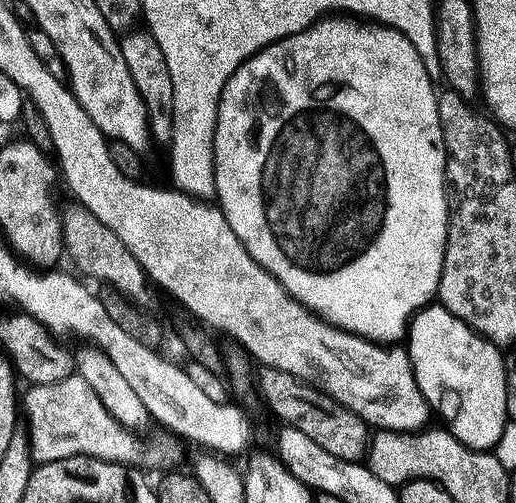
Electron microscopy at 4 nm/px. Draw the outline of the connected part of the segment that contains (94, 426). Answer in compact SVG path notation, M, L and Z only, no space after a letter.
M73 374L58 384L34 386L29 396L24 396L23 407L29 410L29 431L27 439L32 446L34 464L54 463L70 459L78 453L92 453L94 456L117 461L121 456L121 439L116 435L111 413L97 399L97 394L81 379Z

